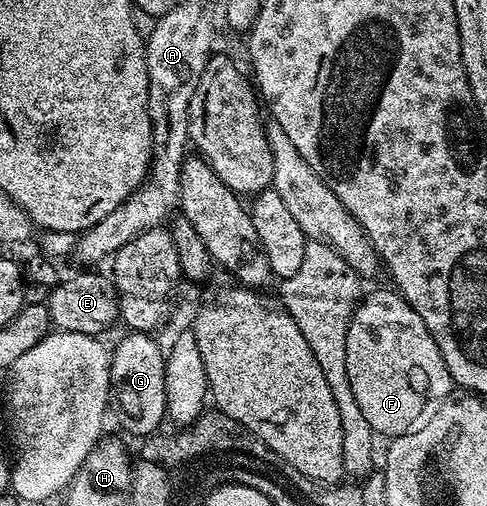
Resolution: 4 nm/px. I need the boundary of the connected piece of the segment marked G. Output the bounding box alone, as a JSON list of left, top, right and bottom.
[110,332,167,436]

